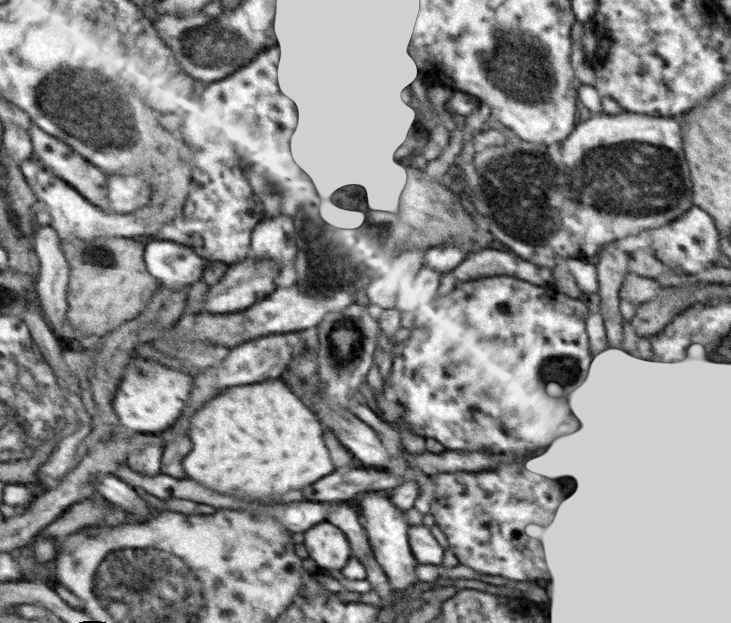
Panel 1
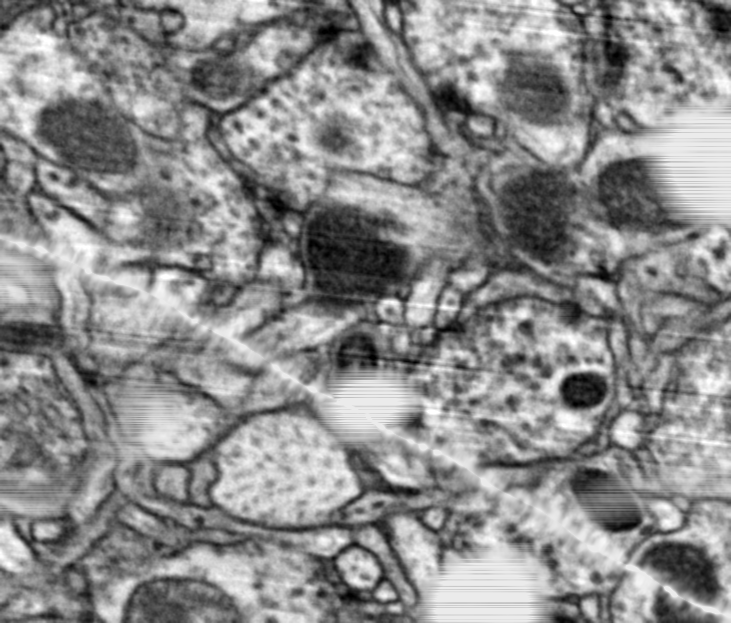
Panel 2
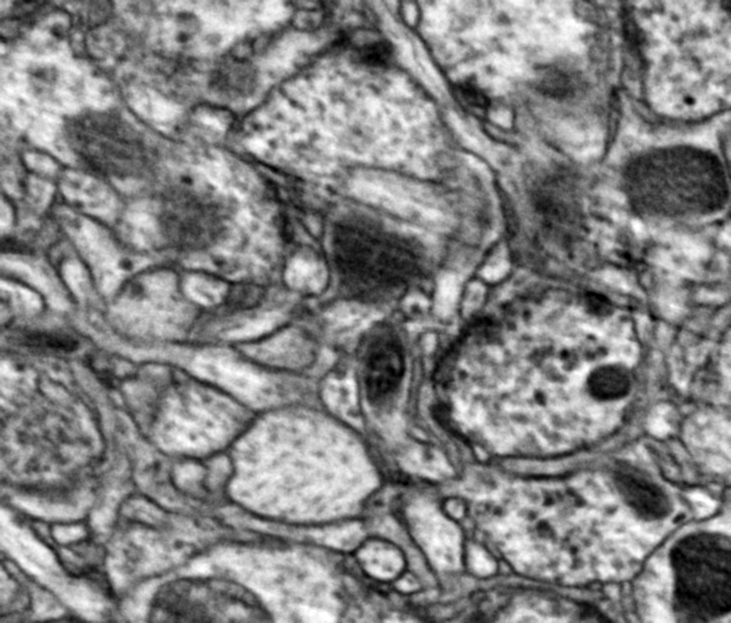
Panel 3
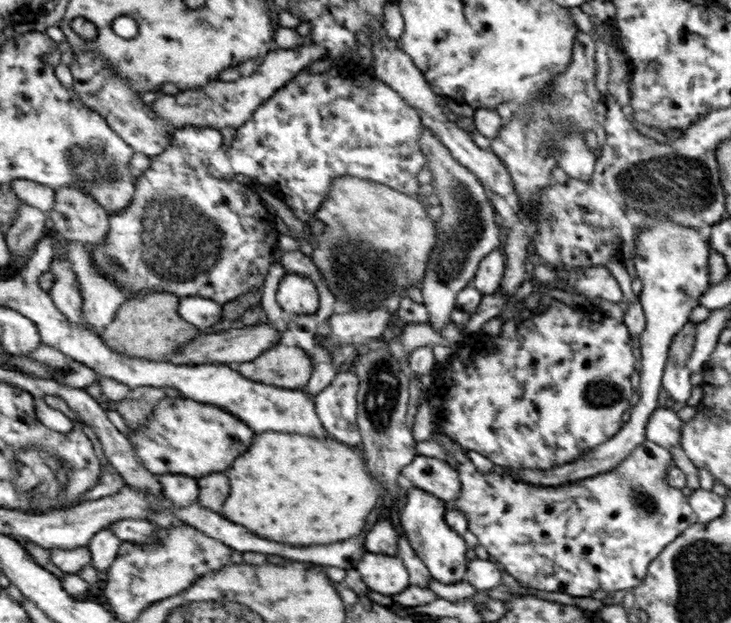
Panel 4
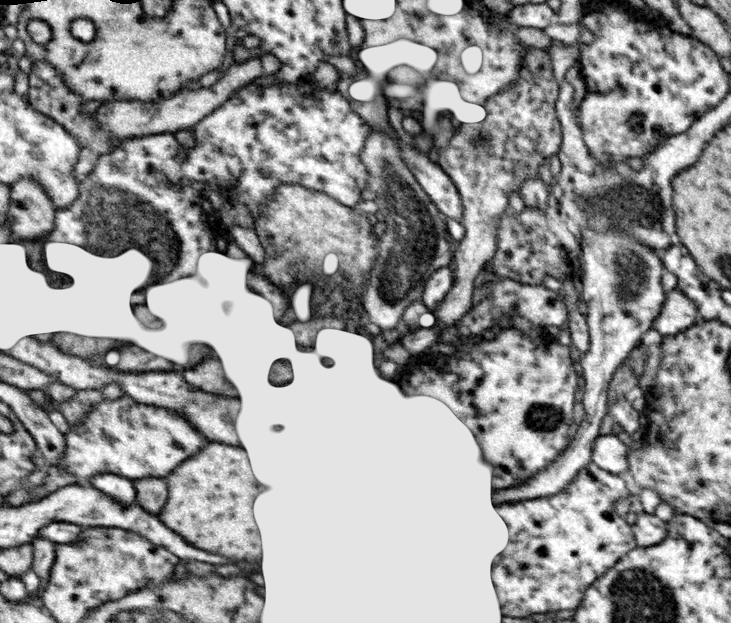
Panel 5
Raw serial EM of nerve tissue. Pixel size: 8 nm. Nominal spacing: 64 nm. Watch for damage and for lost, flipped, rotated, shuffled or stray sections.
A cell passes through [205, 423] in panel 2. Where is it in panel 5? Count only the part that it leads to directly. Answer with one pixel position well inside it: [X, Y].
[122, 437]

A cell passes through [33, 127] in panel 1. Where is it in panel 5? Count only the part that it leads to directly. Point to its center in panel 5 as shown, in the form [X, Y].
[32, 217]

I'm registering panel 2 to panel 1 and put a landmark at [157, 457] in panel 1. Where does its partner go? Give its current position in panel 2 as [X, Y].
[185, 487]

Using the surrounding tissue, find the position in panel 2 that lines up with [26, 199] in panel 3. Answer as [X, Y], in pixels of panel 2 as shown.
[4, 190]

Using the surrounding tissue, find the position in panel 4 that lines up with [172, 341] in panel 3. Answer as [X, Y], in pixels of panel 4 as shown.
[167, 362]

